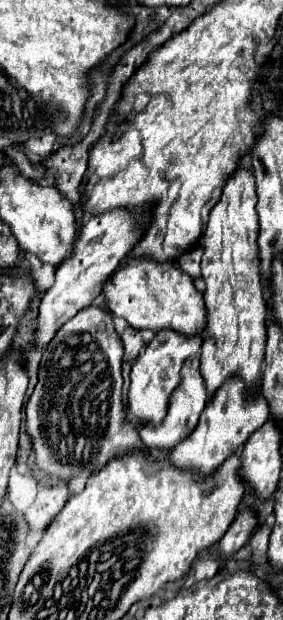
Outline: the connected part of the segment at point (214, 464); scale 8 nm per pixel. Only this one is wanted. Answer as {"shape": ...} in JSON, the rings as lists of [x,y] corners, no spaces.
{"shape":[[[231,380],[215,400],[207,402],[207,408],[203,410],[203,416],[199,420],[199,428],[189,436],[189,440],[183,440],[175,450],[169,454],[169,462],[179,470],[191,470],[203,478],[211,476],[229,456],[233,456],[239,446],[247,442],[247,438],[261,428],[267,422],[267,404],[263,404],[263,396],[255,396],[255,400],[247,402],[247,396],[243,396],[243,384],[239,380]]]}

